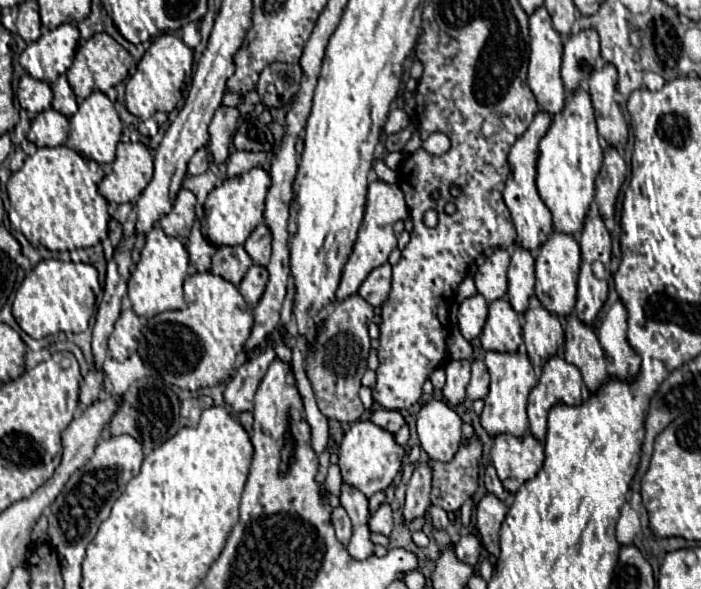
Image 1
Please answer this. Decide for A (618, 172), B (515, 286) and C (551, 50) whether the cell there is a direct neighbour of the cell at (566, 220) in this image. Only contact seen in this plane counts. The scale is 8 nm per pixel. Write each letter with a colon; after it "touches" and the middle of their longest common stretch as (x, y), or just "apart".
A: touches (597, 174)
B: apart
C: touches (563, 106)

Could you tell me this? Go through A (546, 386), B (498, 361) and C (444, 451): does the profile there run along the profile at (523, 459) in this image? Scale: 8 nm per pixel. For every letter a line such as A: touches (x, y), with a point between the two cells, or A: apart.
A: touches (535, 436)
B: touches (511, 434)
C: apart

